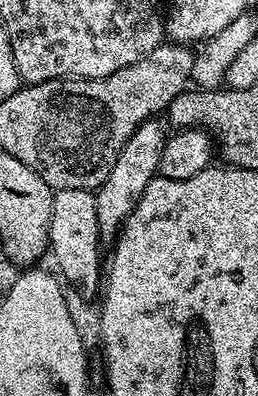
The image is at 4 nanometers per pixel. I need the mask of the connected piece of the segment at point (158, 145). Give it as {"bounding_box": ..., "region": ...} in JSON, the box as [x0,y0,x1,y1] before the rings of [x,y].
{"bounding_box":[94,118,168,241],"region":[[[152,118],[137,126],[137,130],[133,130],[125,146],[121,146],[121,154],[117,154],[117,162],[113,162],[113,170],[109,170],[105,182],[94,189],[100,241],[114,241],[123,223],[129,218],[133,206],[137,206],[145,186],[149,186],[149,182],[155,179],[168,135],[168,125],[162,119]]]}

